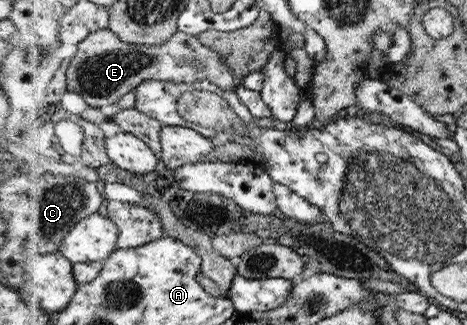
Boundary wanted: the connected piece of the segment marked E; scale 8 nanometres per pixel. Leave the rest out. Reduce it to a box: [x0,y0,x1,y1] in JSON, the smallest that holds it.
[68,27,243,107]

